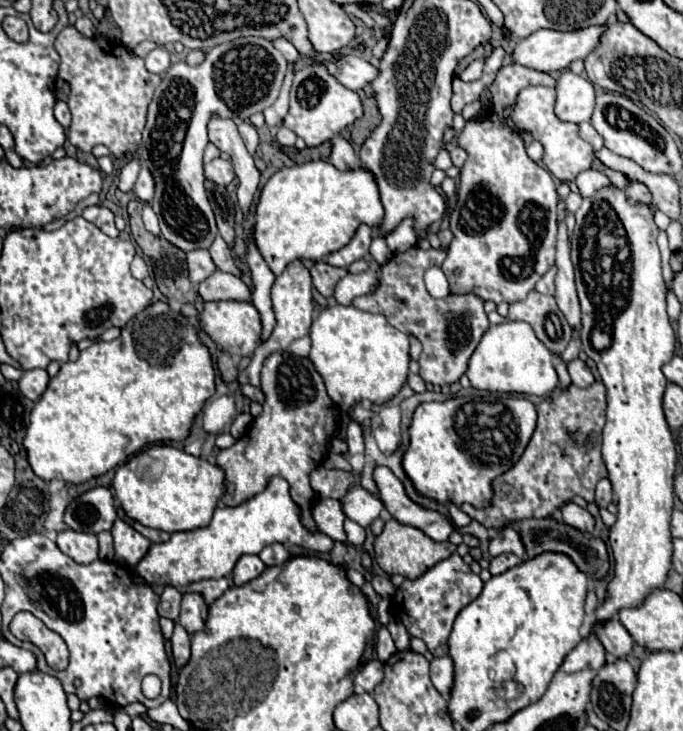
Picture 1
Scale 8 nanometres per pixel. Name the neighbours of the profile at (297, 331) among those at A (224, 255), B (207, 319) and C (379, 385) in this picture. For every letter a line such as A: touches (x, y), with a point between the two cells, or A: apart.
A: apart
B: touches (254, 350)
C: touches (311, 323)

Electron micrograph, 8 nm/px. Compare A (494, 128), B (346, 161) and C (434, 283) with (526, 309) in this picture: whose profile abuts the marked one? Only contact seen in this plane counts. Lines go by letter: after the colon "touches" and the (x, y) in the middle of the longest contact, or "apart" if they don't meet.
A: touches (522, 300)
B: apart
C: apart

